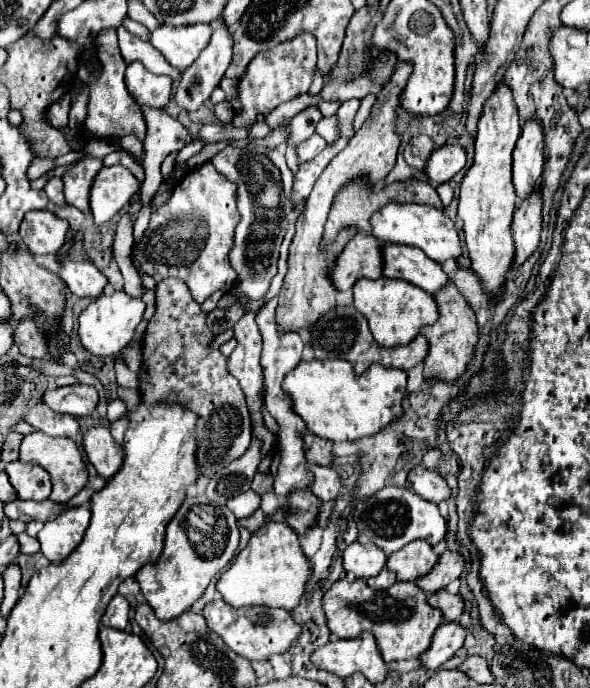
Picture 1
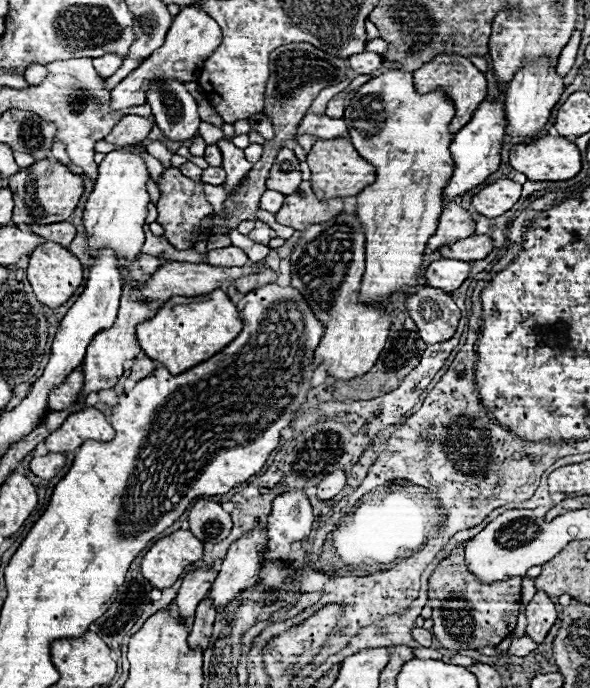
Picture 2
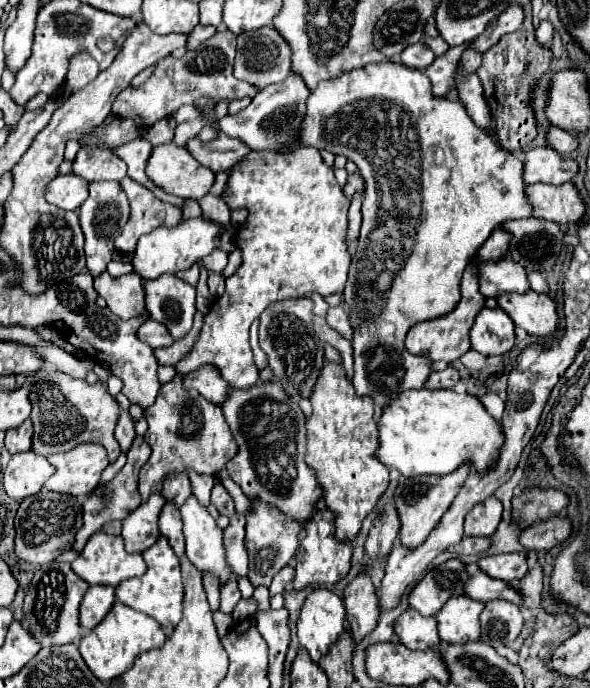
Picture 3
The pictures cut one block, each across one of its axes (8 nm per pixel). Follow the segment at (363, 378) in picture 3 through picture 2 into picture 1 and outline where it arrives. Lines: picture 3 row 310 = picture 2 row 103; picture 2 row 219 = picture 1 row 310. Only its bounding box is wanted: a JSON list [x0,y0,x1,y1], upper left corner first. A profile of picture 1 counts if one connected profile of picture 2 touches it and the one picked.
[352,278,440,348]

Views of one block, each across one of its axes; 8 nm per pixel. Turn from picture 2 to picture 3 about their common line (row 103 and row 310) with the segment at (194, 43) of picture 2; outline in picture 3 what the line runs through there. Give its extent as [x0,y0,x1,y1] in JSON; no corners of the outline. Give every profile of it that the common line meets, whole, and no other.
[94,272,146,320]

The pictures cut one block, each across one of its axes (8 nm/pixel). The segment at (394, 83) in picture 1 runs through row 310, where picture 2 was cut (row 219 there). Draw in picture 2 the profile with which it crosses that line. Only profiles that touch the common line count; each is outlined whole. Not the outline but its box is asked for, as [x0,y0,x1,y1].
[276,182,342,230]

